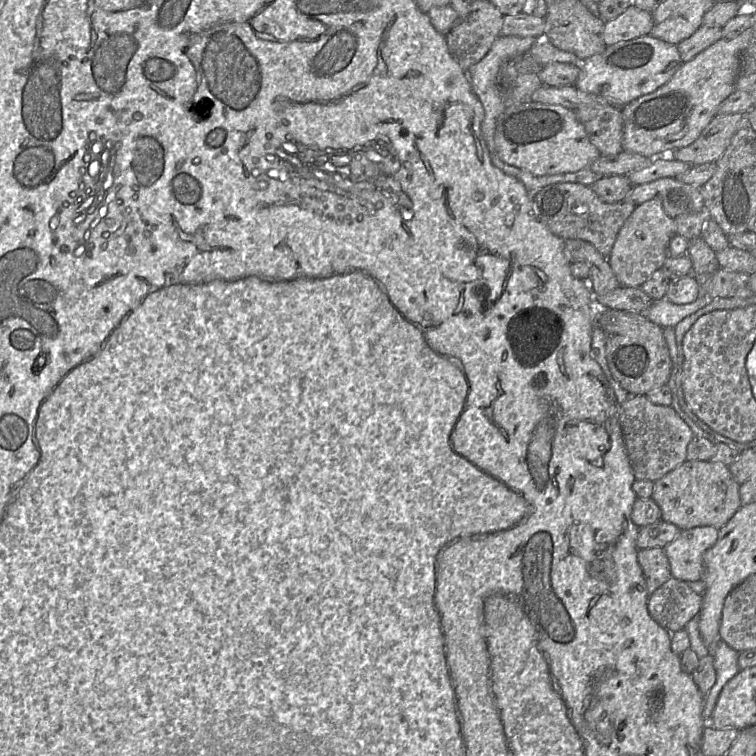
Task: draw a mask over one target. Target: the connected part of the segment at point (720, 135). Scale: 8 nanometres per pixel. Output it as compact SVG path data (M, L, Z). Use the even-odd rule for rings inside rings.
M716 114L694 142L669 156L692 166L716 162L734 134L746 124L747 114Z

